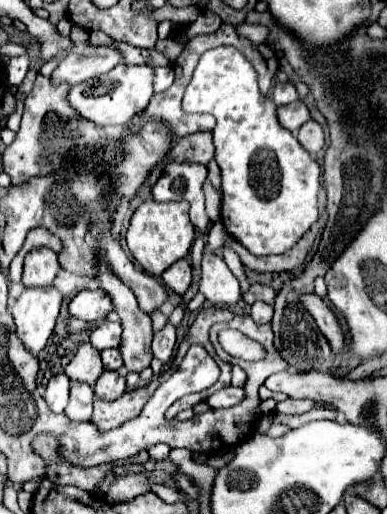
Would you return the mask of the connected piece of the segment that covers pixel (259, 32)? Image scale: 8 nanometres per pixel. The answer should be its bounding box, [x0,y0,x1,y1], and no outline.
[237,22,269,44]

